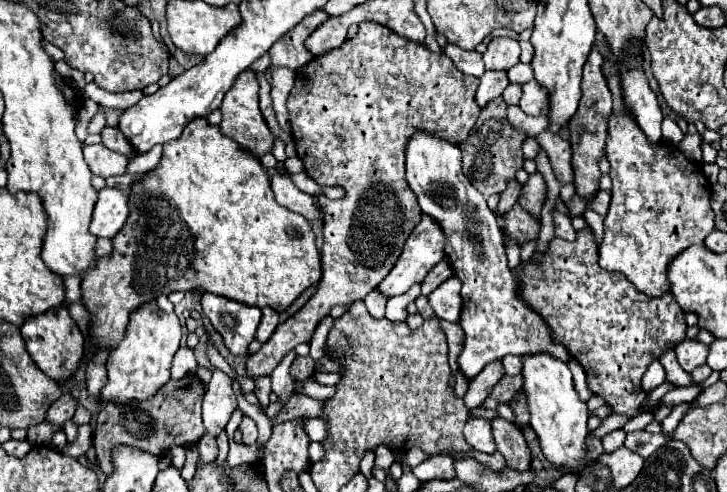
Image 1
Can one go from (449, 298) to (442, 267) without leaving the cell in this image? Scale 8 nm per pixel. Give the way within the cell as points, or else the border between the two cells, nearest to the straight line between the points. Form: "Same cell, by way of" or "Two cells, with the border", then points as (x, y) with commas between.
Two cells, with the border (428, 297), (437, 286), (451, 278), (452, 275)

